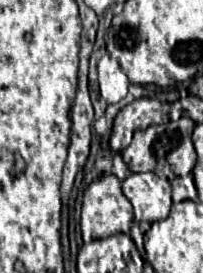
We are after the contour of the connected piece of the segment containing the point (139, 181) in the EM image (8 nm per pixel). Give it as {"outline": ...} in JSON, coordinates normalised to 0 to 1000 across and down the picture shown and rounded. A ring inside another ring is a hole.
{"outline":[[[773,575],[764,626],[640,626],[635,648],[596,670],[606,714],[655,751],[675,813],[764,817],[833,788],[847,758],[847,681],[798,634],[813,582]]]}

